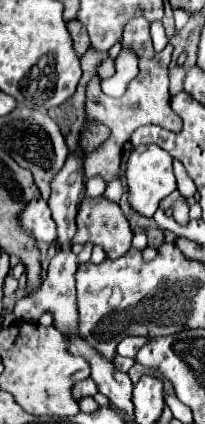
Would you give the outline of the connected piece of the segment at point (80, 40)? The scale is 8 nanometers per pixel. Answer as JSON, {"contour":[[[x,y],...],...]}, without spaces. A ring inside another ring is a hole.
{"contour":[[[71,21],[67,27],[69,27],[69,33],[73,37],[75,53],[79,57],[83,57],[89,51],[89,35],[87,35],[87,29],[83,29],[83,23],[79,23],[79,21]]]}

